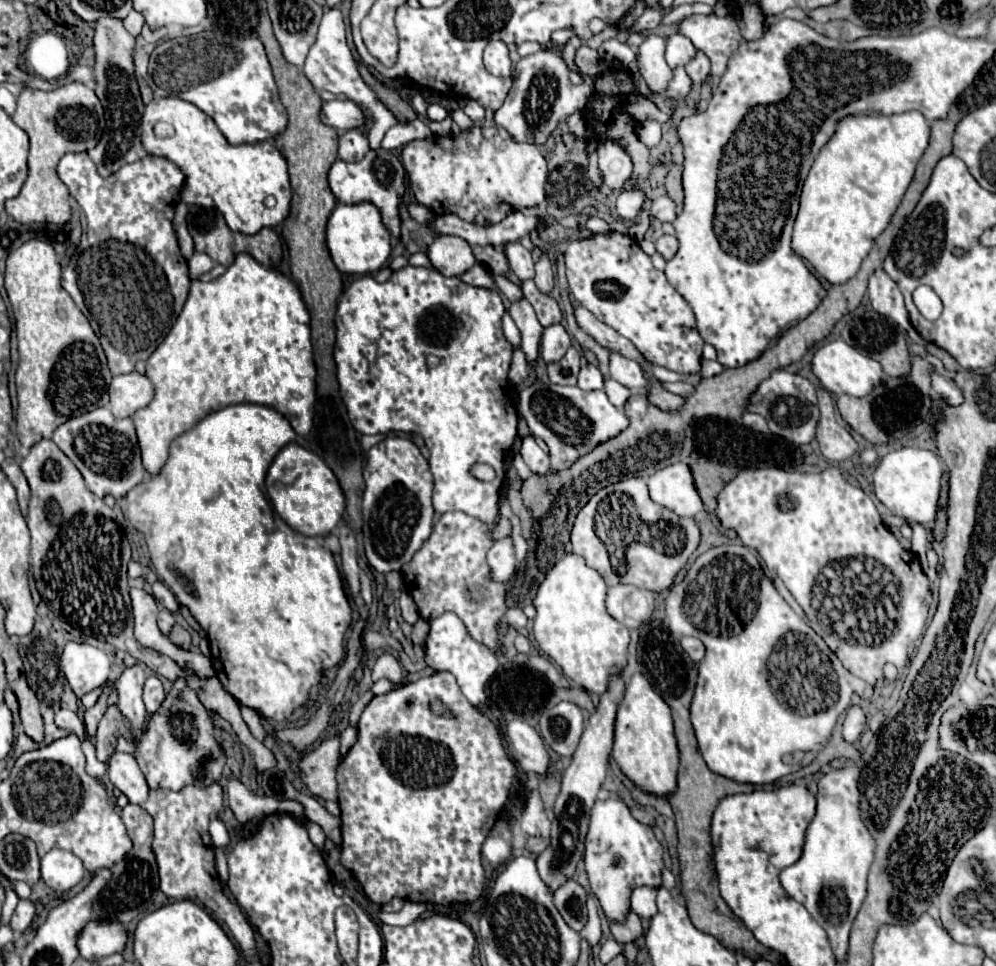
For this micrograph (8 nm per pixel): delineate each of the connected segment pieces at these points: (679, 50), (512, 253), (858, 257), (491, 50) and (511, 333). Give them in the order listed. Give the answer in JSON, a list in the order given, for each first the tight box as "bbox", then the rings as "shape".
[{"bbox":[666,35,696,69],"shape":[[[672,35],[666,39],[666,61],[672,69],[676,67],[684,67],[686,61],[696,57],[696,47],[692,45],[692,41],[684,35]]]},{"bbox":[504,241,534,281],"shape":[[[520,241],[506,243],[504,245],[504,255],[510,263],[510,269],[514,271],[514,275],[520,281],[534,277],[534,261],[530,257],[530,251],[524,245],[520,245]]]},{"bbox":[792,111,930,283],"shape":[[[918,111],[902,115],[854,115],[840,121],[834,137],[818,153],[800,197],[800,211],[794,223],[792,249],[806,259],[828,283],[846,283],[860,269],[862,259],[870,253],[874,239],[888,227],[898,203],[902,201],[916,163],[928,147],[930,127]]]},{"bbox":[484,41,512,77],"shape":[[[490,41],[484,49],[484,67],[498,77],[510,77],[512,63],[508,57],[508,47],[504,41]]]},{"bbox":[502,311,520,347],"shape":[[[506,311],[504,317],[502,317],[502,327],[504,327],[504,335],[506,335],[506,339],[508,339],[514,347],[518,347],[518,345],[520,345],[520,331],[518,331],[516,323],[512,321],[512,317],[510,317],[508,311]]]}]

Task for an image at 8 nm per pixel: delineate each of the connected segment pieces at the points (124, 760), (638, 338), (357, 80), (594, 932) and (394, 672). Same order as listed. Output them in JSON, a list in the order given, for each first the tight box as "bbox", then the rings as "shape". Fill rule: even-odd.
[{"bbox":[108,753,150,805],"shape":[[[114,753],[108,763],[108,775],[114,787],[118,787],[130,803],[142,805],[150,793],[150,787],[140,771],[134,755],[130,753]]]},{"bbox":[564,231,704,373],"shape":[[[610,231],[602,235],[592,235],[590,239],[570,239],[564,251],[564,261],[568,269],[566,275],[570,283],[570,293],[580,305],[592,311],[594,317],[598,317],[602,323],[614,327],[620,335],[630,339],[650,363],[676,373],[700,373],[704,341],[696,331],[696,319],[690,305],[668,283],[664,271],[654,269],[650,257],[630,235]]]},{"bbox":[304,7,398,149],"shape":[[[336,7],[328,9],[328,11],[324,13],[324,17],[322,17],[320,31],[318,31],[318,39],[316,39],[316,43],[312,45],[312,49],[310,49],[310,53],[308,53],[308,59],[306,59],[306,63],[304,63],[304,75],[306,75],[308,81],[314,85],[316,91],[326,89],[326,91],[330,91],[330,93],[334,93],[334,95],[346,95],[348,99],[352,99],[354,103],[362,105],[362,107],[368,111],[368,115],[370,115],[372,121],[374,121],[372,127],[370,127],[370,131],[368,131],[370,149],[378,149],[378,147],[380,147],[380,141],[382,141],[382,137],[384,137],[384,133],[386,133],[392,125],[398,123],[396,117],[376,99],[374,91],[362,81],[362,77],[360,77],[360,73],[358,73],[358,65],[356,65],[356,61],[354,61],[354,57],[352,57],[352,53],[350,53],[350,49],[348,49],[348,45],[346,45],[346,27],[344,27],[344,21],[342,21],[342,13],[340,13]]]},{"bbox":[580,899,602,947],"shape":[[[588,899],[588,907],[590,907],[590,921],[588,925],[580,931],[582,939],[586,939],[592,947],[598,945],[602,933],[600,933],[600,919],[598,919],[598,909],[596,909],[596,903],[592,899]]]},{"bbox":[372,651,402,683],"shape":[[[386,651],[382,657],[378,657],[376,665],[372,667],[372,681],[378,681],[378,679],[392,679],[396,683],[402,681],[402,667],[400,667],[400,661],[396,655],[392,655],[390,651]]]}]

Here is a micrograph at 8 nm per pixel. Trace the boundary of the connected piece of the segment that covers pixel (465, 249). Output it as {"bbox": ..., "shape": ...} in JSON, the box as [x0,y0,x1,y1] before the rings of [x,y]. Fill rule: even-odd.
{"bbox":[428,235,478,277],"shape":[[[438,235],[428,249],[428,257],[432,267],[446,277],[460,277],[466,269],[470,269],[470,265],[478,263],[472,247],[462,237],[454,235]]]}

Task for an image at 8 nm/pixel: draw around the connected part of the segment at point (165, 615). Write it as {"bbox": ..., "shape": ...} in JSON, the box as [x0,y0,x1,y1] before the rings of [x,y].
{"bbox":[158,609,174,635],"shape":[[[160,609],[160,613],[158,613],[158,627],[160,627],[160,631],[162,631],[164,635],[168,635],[168,631],[172,629],[172,625],[174,625],[172,613],[166,611],[166,609]]]}

